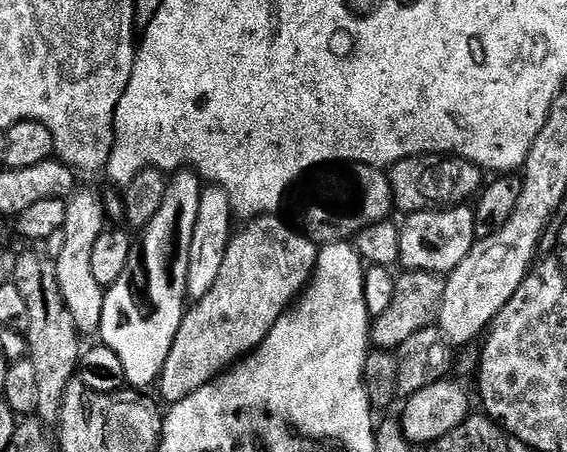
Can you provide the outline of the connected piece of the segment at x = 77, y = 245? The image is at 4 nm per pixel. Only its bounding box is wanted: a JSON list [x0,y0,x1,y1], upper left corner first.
[54,191,105,336]

